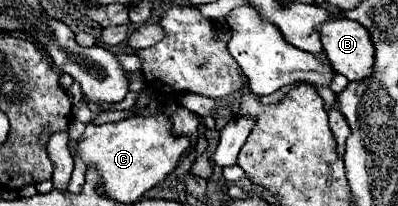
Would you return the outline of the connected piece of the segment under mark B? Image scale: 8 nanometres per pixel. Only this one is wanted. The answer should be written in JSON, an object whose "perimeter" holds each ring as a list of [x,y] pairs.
{"perimeter":[[[335,18],[323,22],[317,32],[335,72],[347,80],[361,80],[373,72],[373,44],[361,24]]]}

